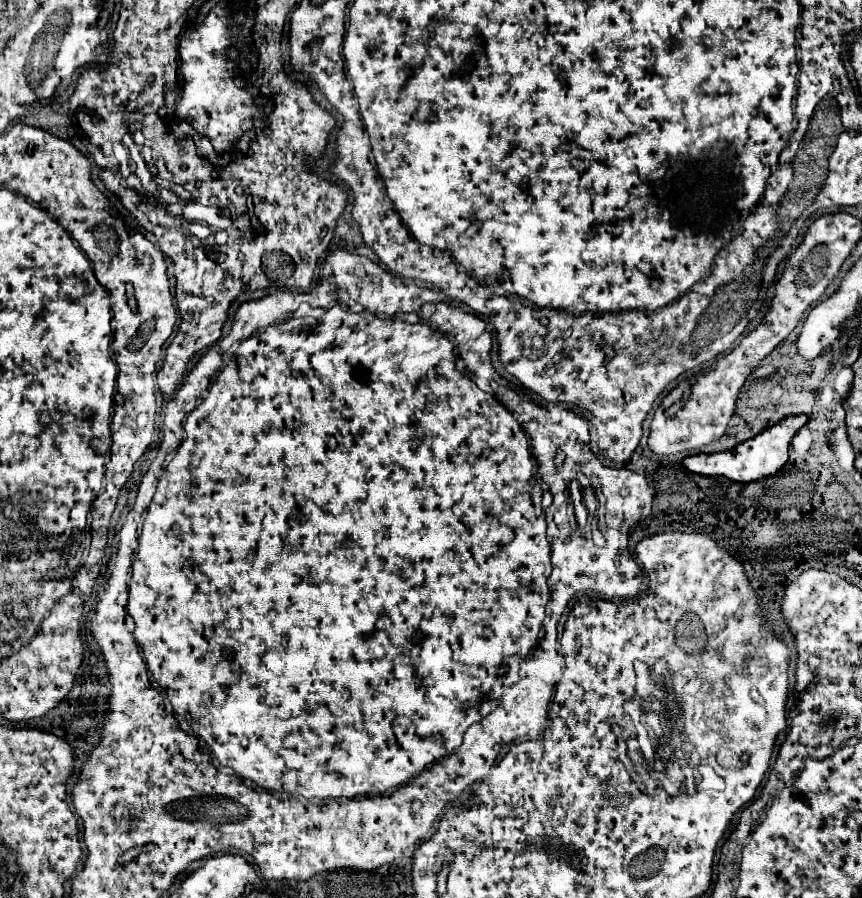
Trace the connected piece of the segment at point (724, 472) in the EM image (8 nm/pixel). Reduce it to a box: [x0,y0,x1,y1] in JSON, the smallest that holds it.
[682,414,808,482]

